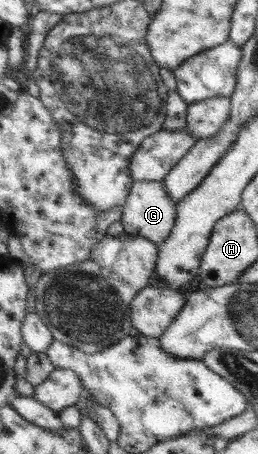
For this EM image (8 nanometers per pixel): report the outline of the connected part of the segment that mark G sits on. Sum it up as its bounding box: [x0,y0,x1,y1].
[121,181,179,244]

